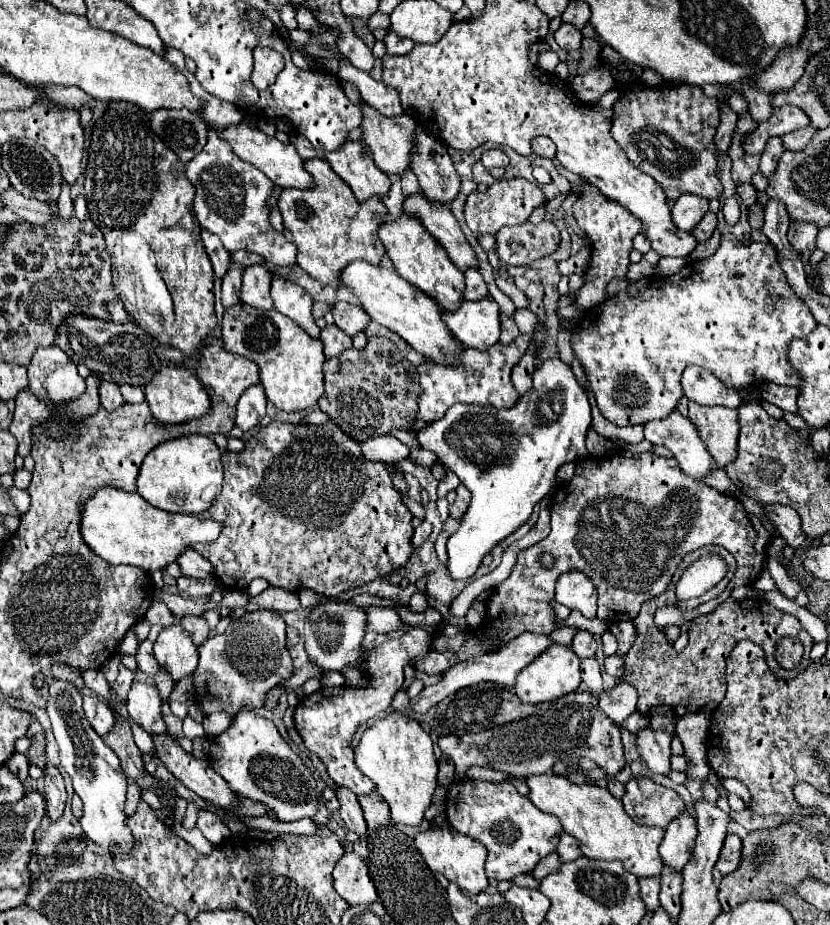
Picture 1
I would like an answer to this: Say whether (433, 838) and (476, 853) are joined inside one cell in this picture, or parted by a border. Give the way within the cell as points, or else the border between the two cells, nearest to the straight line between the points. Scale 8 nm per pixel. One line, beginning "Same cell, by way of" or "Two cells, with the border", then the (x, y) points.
Same cell, by way of (453, 846)

